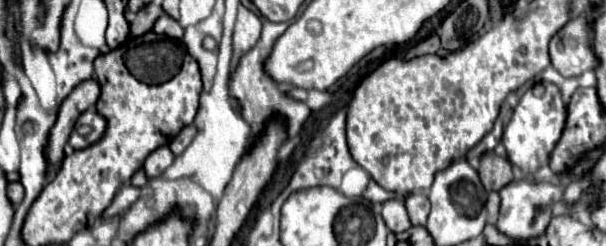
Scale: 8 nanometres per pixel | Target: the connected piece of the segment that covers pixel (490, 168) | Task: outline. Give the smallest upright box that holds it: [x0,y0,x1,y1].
[479,151,513,191]

